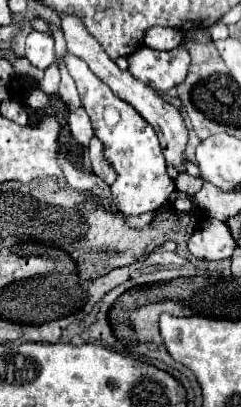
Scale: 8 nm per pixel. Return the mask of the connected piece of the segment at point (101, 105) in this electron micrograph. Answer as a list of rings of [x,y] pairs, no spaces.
[[[65,55],[65,63],[77,83],[83,109],[91,117],[93,135],[103,143],[103,155],[117,173],[117,179],[111,185],[117,209],[123,215],[141,215],[163,207],[175,190],[175,183],[168,175],[155,129],[127,101],[113,95],[113,91],[93,71],[89,71],[85,61],[75,55]]]

